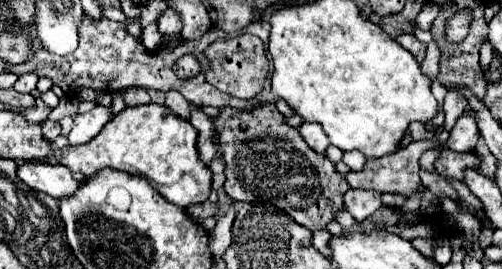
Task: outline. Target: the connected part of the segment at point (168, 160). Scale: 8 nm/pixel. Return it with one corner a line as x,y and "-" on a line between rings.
146,103
146,105
136,105
136,107
126,107
124,111
120,111
118,115
112,117
110,123
104,125
104,129
98,133
98,137
94,137
92,141
88,141
86,145
68,145
64,149
58,149
54,153
56,161
66,165
72,173
80,173
84,177
94,175
98,169
104,167
112,167
118,171
126,171
132,175
140,175
144,177
164,199
168,199
170,203
178,205
178,207
188,207
194,203
204,203
208,201
210,195
210,187
212,187
212,171
210,167
200,159
198,147
198,131
192,127
192,123
188,119
182,119
178,115
174,115
166,105
158,105
158,103

